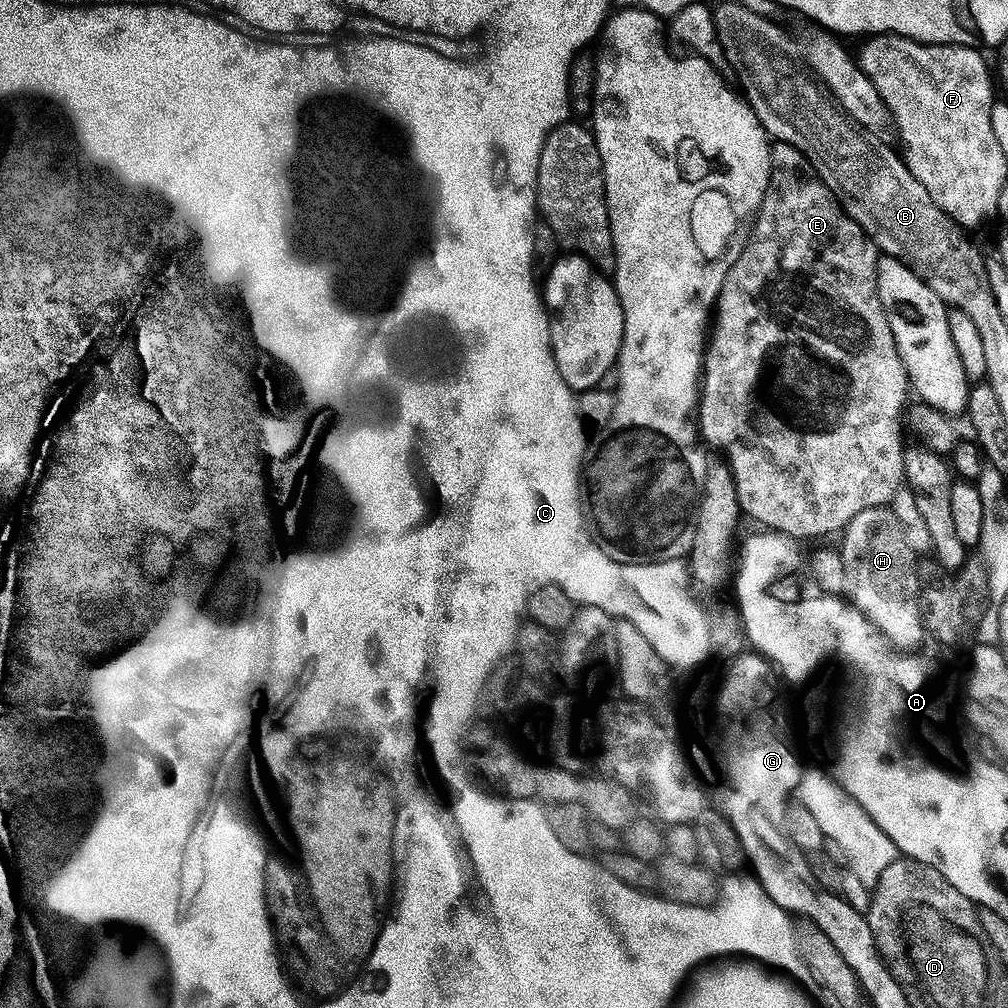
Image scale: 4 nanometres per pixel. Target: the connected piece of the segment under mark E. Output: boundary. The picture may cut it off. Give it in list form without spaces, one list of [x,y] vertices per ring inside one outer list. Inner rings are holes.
[[[777,143],[771,149],[770,155],[772,157],[772,169],[768,175],[768,185],[764,191],[764,196],[760,199],[760,209],[756,212],[755,220],[752,221],[752,232],[748,235],[748,241],[744,244],[742,254],[738,254],[734,266],[730,266],[730,270],[722,282],[720,296],[716,300],[714,323],[711,325],[710,335],[706,340],[706,351],[702,357],[702,389],[698,405],[698,432],[705,445],[713,444],[714,447],[721,448],[725,452],[723,455],[726,457],[728,467],[732,470],[732,477],[738,490],[740,511],[747,519],[749,516],[750,519],[757,520],[760,524],[765,524],[768,527],[765,529],[781,536],[791,536],[793,538],[801,538],[800,536],[828,536],[831,532],[839,533],[854,518],[854,514],[862,514],[862,510],[891,505],[892,499],[896,497],[896,491],[905,483],[904,449],[906,439],[904,440],[903,434],[900,433],[900,422],[902,426],[902,421],[906,416],[906,405],[909,403],[910,385],[908,375],[904,369],[904,363],[898,354],[898,346],[894,342],[894,334],[890,330],[890,322],[886,318],[886,310],[882,310],[882,298],[878,298],[878,262],[882,255],[880,249],[864,233],[862,226],[858,226],[858,222],[854,222],[854,218],[850,218],[850,214],[846,214],[843,206],[836,201],[836,195],[825,186],[820,175],[814,170],[814,166],[800,151],[789,144]]]

